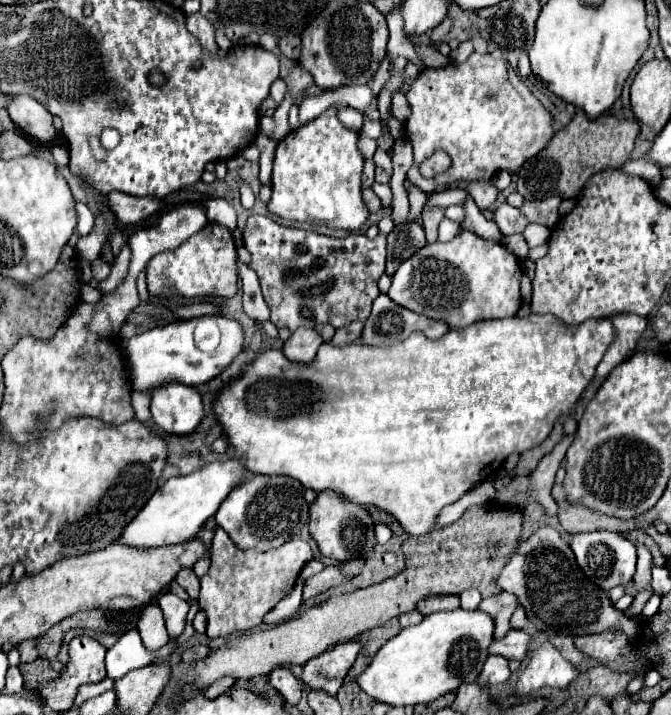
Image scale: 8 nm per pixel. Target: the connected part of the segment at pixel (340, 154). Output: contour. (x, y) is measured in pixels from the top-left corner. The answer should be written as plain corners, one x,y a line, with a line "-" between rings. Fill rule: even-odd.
337,108
325,110
309,124
289,132
277,146
269,212
291,222
333,222
341,230
359,230
369,210
361,200
363,156
357,150
357,138
339,122

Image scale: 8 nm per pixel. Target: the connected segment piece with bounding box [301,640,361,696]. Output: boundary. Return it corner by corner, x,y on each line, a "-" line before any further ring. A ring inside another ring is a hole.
351,640
347,644
337,644
329,648
327,652
311,658
303,666
303,682
311,690
321,690
329,696
335,696
339,686
343,684
345,674
353,666
357,652
359,652
359,642

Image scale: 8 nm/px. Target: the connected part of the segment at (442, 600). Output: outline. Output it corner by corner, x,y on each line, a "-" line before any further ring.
431,596
431,598
425,598
417,604
417,610
423,614
423,616
429,616
433,612
443,612
443,610
455,610
459,608
459,596

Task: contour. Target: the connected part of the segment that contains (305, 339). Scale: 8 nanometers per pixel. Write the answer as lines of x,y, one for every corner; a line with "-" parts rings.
297,328
283,344
283,354
291,362
313,362
323,338
311,328

